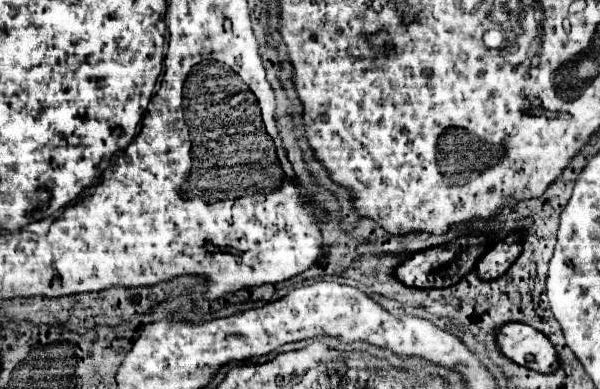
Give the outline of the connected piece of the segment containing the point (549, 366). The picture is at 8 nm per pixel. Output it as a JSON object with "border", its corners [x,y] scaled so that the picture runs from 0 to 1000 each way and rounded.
{"border":[[[838,835],[828,856],[828,882],[838,913],[878,949],[898,959],[925,959],[932,949],[932,913],[925,907],[925,892],[912,861],[882,835]]]}

